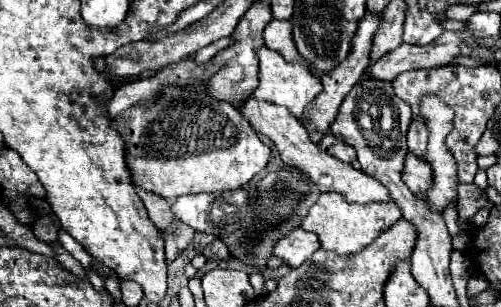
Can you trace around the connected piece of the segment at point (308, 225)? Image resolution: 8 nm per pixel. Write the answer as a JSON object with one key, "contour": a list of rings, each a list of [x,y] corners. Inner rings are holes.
{"contour":[[[339,192],[321,194],[317,204],[309,210],[303,226],[307,232],[315,232],[321,240],[321,248],[333,250],[341,256],[349,256],[359,252],[367,244],[371,244],[381,232],[401,220],[401,212],[395,202],[371,202],[371,204],[353,204],[347,202]]]}

